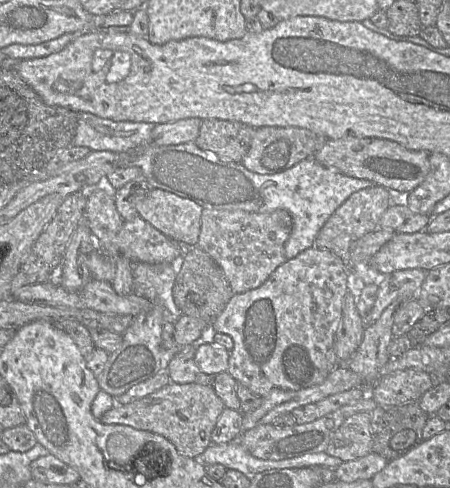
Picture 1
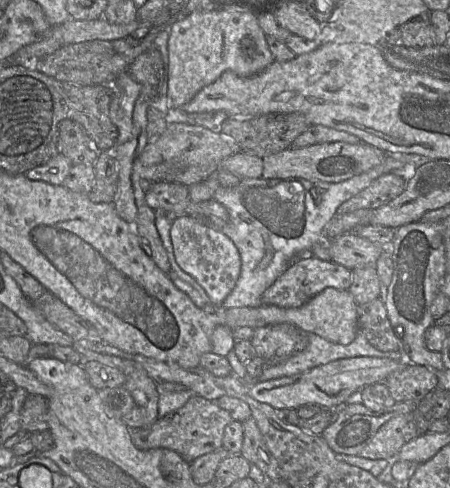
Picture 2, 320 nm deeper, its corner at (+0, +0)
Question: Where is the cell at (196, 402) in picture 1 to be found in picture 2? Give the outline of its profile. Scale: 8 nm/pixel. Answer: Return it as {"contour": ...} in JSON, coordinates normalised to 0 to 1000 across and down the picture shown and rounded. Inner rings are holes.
{"contour":[[[431,809],[402,836],[351,857],[336,873],[289,881],[289,893],[296,910],[311,922],[369,918],[427,949],[456,930],[496,918],[500,879],[518,861],[511,846],[480,822]]]}

